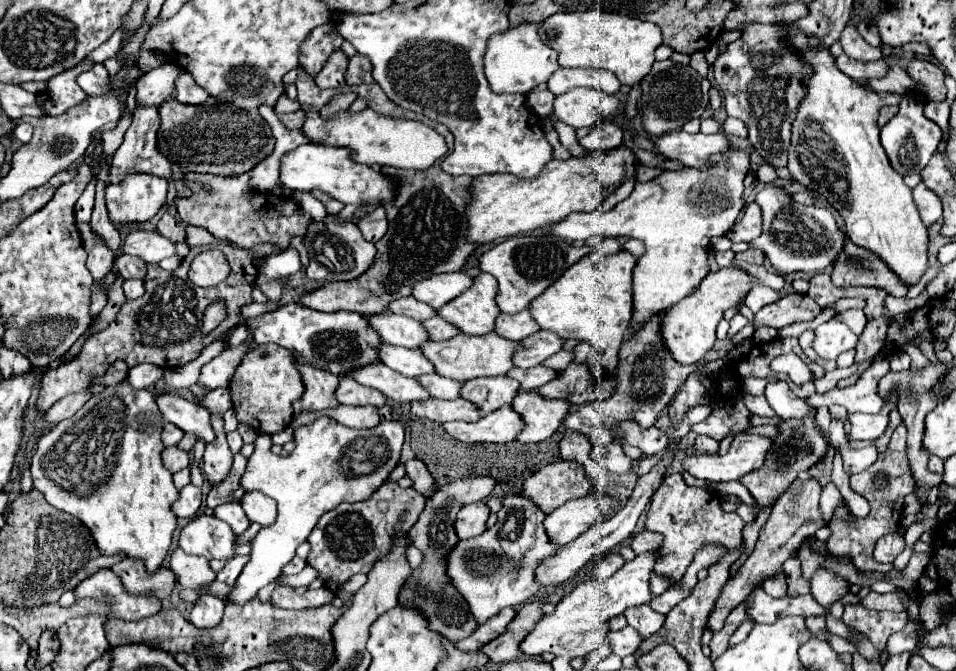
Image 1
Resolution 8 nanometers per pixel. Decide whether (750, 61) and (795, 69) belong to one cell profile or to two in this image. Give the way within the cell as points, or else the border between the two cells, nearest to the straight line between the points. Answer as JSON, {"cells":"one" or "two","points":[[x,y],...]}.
{"cells":"one","points":[[773,69]]}

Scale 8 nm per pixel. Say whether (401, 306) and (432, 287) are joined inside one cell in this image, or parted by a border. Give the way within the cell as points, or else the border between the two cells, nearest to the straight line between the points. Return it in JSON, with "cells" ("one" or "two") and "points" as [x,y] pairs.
{"cells":"two","points":[[412,295],[417,300],[420,300],[421,302],[425,302],[425,304],[432,306],[437,311]]}

